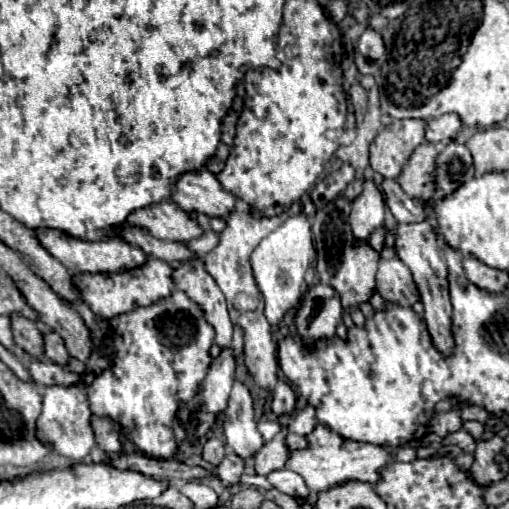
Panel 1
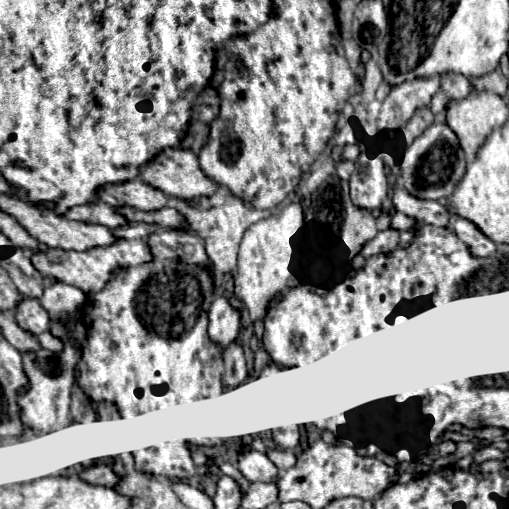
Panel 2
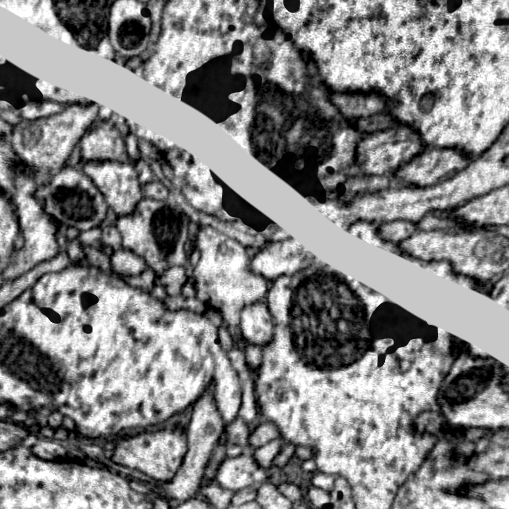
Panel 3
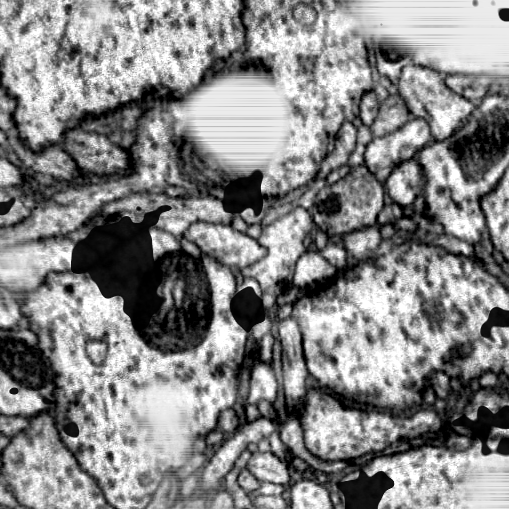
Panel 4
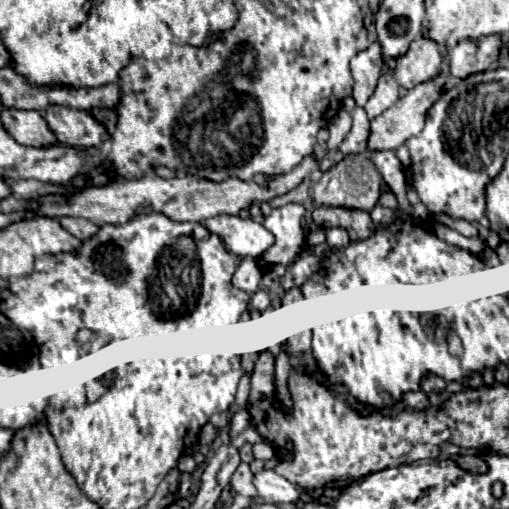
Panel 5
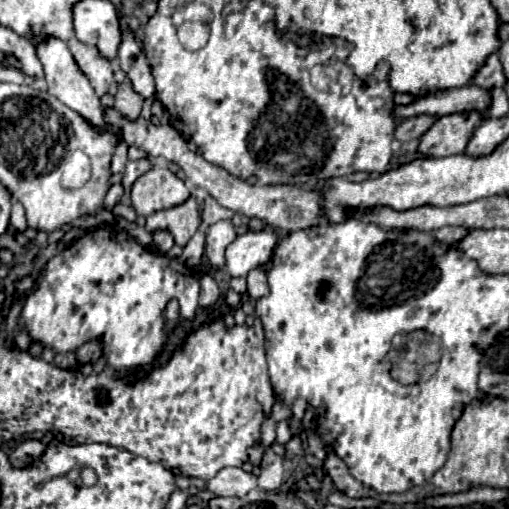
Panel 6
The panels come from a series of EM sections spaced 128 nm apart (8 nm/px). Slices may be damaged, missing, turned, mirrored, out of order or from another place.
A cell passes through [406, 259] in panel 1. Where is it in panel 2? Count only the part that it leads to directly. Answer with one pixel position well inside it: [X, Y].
[402, 223]

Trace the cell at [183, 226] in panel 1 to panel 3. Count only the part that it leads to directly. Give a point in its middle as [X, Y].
[431, 166]

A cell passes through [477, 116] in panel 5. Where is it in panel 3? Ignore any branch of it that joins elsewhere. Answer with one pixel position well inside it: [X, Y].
[40, 244]

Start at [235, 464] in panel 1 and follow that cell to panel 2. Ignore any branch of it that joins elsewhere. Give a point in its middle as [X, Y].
[228, 497]

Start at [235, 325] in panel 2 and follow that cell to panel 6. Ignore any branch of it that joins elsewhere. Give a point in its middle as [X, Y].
[257, 288]

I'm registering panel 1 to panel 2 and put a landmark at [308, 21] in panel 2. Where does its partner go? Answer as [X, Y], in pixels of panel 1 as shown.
[314, 42]

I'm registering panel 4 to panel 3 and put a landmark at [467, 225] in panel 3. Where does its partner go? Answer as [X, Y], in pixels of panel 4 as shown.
[48, 239]

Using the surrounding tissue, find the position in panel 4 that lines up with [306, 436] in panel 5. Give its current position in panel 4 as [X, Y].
[303, 421]

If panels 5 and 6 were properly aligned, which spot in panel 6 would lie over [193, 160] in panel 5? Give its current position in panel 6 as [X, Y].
[313, 172]

